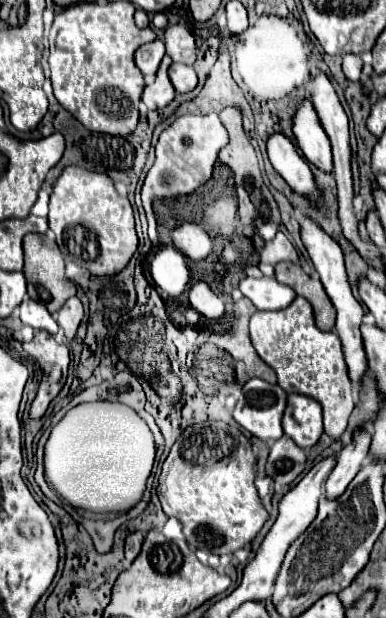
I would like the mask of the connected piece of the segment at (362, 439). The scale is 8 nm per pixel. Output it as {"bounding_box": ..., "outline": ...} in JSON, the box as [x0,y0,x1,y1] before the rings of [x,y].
{"bounding_box":[324,430,370,500],"outline":[[[366,430],[356,432],[352,442],[340,450],[338,464],[324,484],[324,492],[326,492],[328,500],[342,496],[346,486],[352,482],[352,478],[364,466],[364,462],[368,458],[368,450],[370,450],[370,434]]]}

